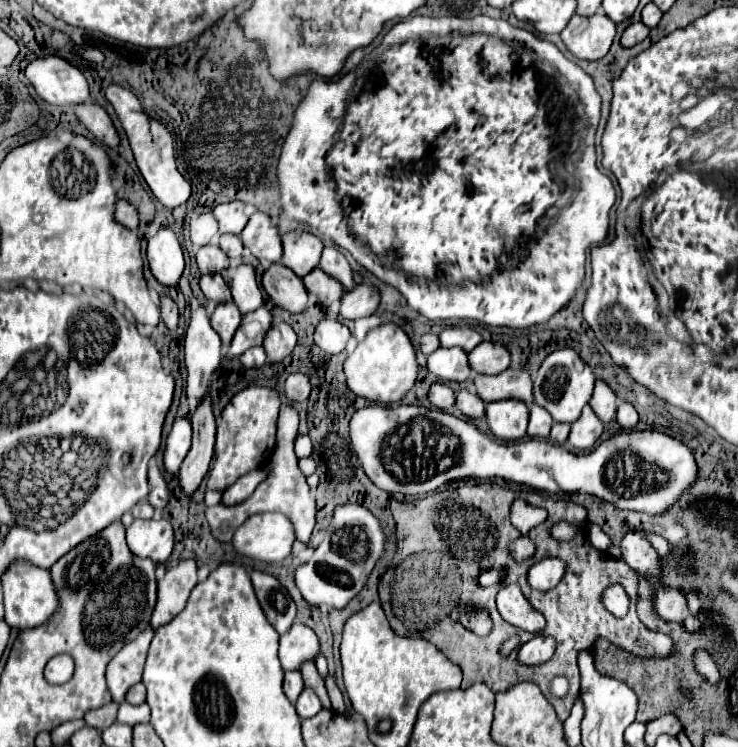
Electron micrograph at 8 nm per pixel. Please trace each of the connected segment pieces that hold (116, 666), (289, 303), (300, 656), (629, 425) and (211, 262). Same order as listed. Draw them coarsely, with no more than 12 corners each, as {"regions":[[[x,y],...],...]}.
{"regions":[[[153,629],[127,643],[107,667],[115,703],[141,681]],[[283,263],[261,277],[271,301],[289,313],[307,307],[303,281]],[[295,623],[281,635],[283,671],[299,671],[319,655],[313,629]],[[621,401],[617,421],[625,431],[639,423],[631,403]],[[205,245],[197,251],[201,273],[221,273],[229,257],[219,245]]]}

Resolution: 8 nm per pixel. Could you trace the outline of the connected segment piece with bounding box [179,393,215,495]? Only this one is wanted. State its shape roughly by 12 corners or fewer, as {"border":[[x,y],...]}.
{"border":[[209,393],[193,411],[193,445],[179,469],[191,495],[213,457],[215,415]]}

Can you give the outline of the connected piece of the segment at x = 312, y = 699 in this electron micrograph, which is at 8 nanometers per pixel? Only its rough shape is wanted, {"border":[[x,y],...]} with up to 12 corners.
{"border":[[305,689],[295,707],[301,719],[311,719],[323,709],[319,697]]}

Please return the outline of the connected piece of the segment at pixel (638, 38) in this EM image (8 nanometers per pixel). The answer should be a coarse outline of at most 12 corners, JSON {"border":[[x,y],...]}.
{"border":[[643,23],[629,25],[621,35],[623,47],[633,47],[649,35]]}

